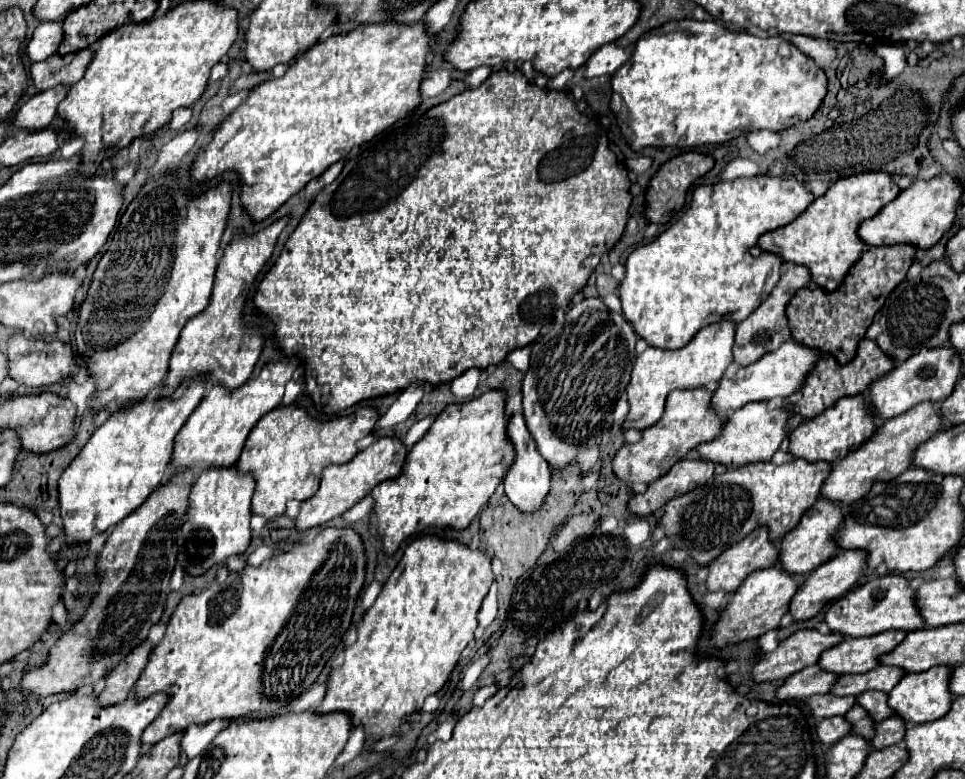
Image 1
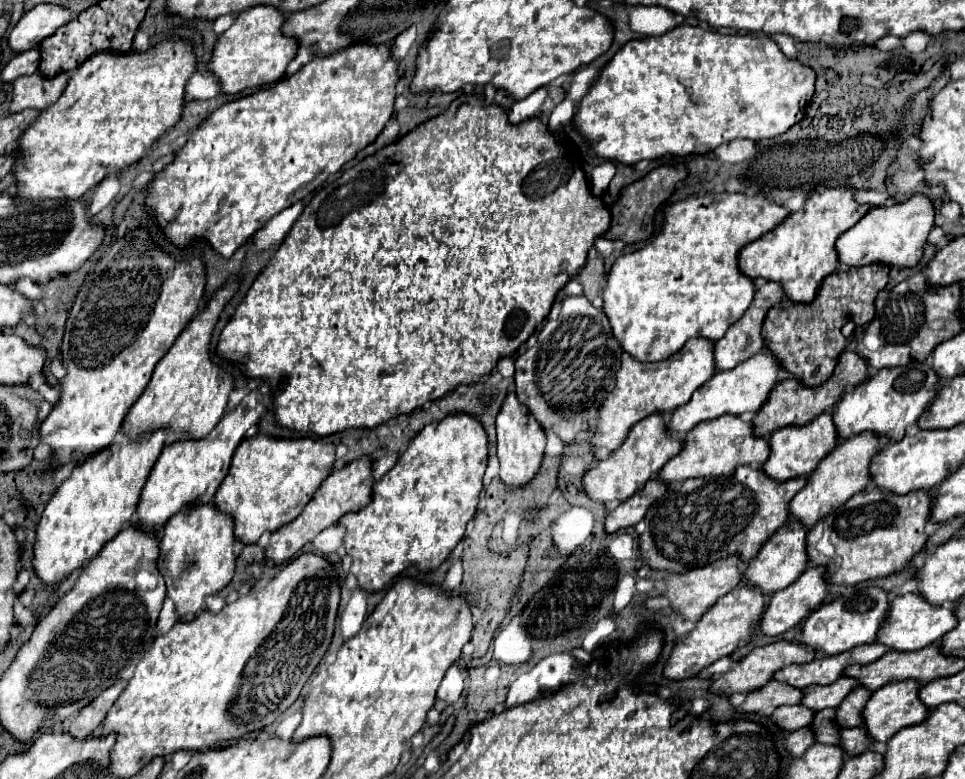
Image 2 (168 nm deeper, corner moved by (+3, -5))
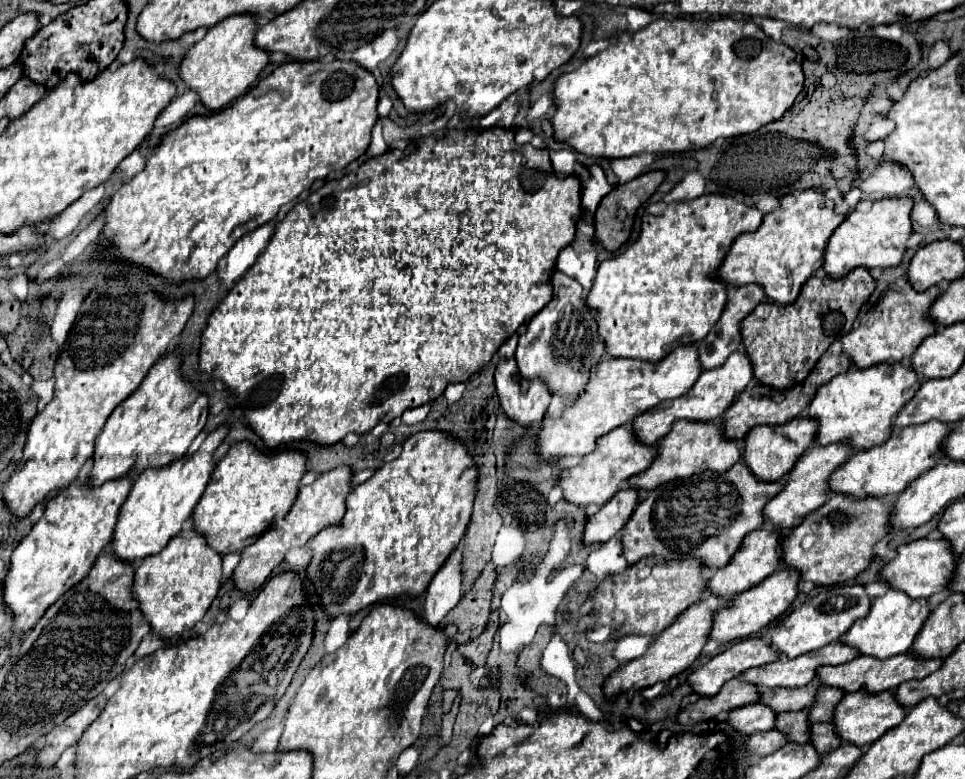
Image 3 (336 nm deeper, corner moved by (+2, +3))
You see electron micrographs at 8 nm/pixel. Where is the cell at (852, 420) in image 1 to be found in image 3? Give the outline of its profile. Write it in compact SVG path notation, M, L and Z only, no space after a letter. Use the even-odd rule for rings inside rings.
M795 418L781 426L757 426L749 430L749 436L745 436L743 446L743 460L749 470L753 470L753 476L763 482L777 482L785 474L791 472L797 456L801 456L815 440L817 432L817 420L809 418Z

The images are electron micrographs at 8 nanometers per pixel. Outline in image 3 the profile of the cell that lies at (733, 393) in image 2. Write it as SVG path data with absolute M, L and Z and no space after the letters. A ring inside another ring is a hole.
M733 352L723 366L701 372L697 382L693 384L693 388L685 396L661 402L655 408L651 408L649 412L643 412L643 416L637 416L631 422L631 430L633 430L635 438L637 438L637 442L655 444L655 442L661 440L661 436L667 434L667 428L675 420L715 422L725 414L729 404L733 404L733 398L737 398L737 394L743 392L751 380L753 380L753 368L751 368L751 362L749 362L747 354L745 352Z

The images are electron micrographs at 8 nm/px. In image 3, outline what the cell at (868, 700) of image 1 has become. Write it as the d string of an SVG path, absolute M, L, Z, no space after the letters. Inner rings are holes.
M819 686L817 694L815 694L815 700L809 706L809 722L811 724L815 724L815 722L831 722L833 710L835 710L837 702L841 700L841 696L843 696L843 692L837 690L837 688Z

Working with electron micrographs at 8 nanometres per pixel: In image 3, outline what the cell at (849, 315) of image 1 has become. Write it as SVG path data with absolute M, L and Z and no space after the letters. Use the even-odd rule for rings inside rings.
M855 268L851 270L845 278L841 280L831 280L831 278L809 278L797 300L791 302L789 306L773 304L773 302L763 302L759 304L743 322L741 322L741 338L745 346L745 354L749 356L753 364L753 376L755 380L761 380L761 384L769 384L769 388L791 388L793 384L801 384L805 376L813 370L821 354L835 342L841 334L847 334L861 310L861 306L869 300L869 296L875 290L875 280L869 276L867 268Z

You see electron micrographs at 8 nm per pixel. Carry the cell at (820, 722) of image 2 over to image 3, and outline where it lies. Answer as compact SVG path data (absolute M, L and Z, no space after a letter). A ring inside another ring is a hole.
M781 712L777 716L775 728L787 736L787 742L805 744L809 742L809 720L807 712Z

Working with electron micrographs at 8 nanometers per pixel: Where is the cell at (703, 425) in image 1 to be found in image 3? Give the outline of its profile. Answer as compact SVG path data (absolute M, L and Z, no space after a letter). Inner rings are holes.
M621 426L601 436L601 440L597 440L597 448L591 454L583 456L583 460L575 468L569 468L569 478L559 476L555 486L563 490L563 500L577 506L584 506L585 513L589 517L623 488L629 476L635 476L637 472L643 472L645 468L649 468L649 464L653 462L653 456L655 456L655 446L637 442L631 428Z

